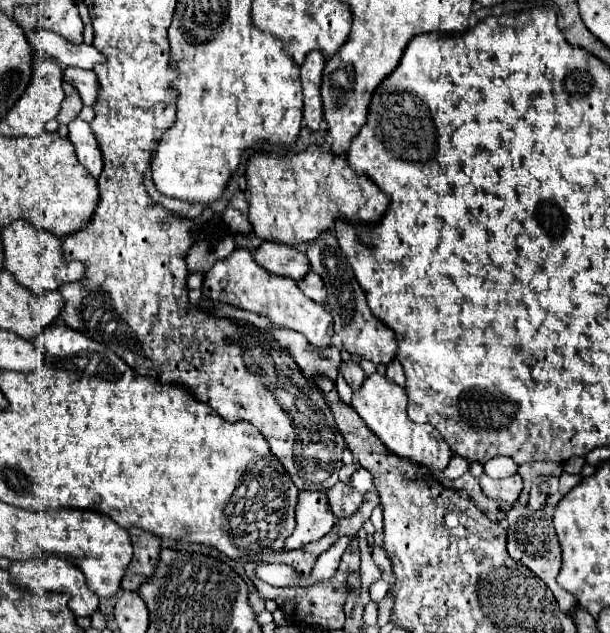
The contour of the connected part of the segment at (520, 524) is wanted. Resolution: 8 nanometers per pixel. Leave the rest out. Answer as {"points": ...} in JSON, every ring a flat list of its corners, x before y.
{"points":[[515,503,505,515,505,519,509,523,507,525,507,551,509,551,511,559,529,567,539,579,543,579,545,585,555,595,555,599,559,603,559,609,565,611,567,615,571,615,571,611,577,607,577,599,569,591,561,589,555,581,555,577,559,573,559,567,561,567,561,547,559,547,551,517,553,517,553,507,551,505,543,511,533,511,533,509,529,509,521,503]]}

